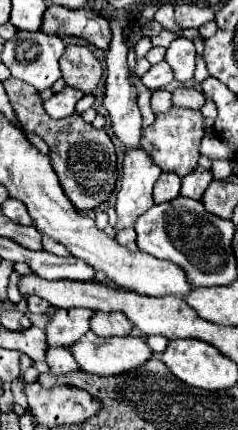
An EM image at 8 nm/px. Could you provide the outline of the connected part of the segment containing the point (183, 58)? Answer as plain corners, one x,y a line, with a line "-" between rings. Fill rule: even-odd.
176,38
168,46
164,60
170,64
174,78
180,84
184,84
186,80
190,80
194,76
194,58
196,58
194,44
188,38

